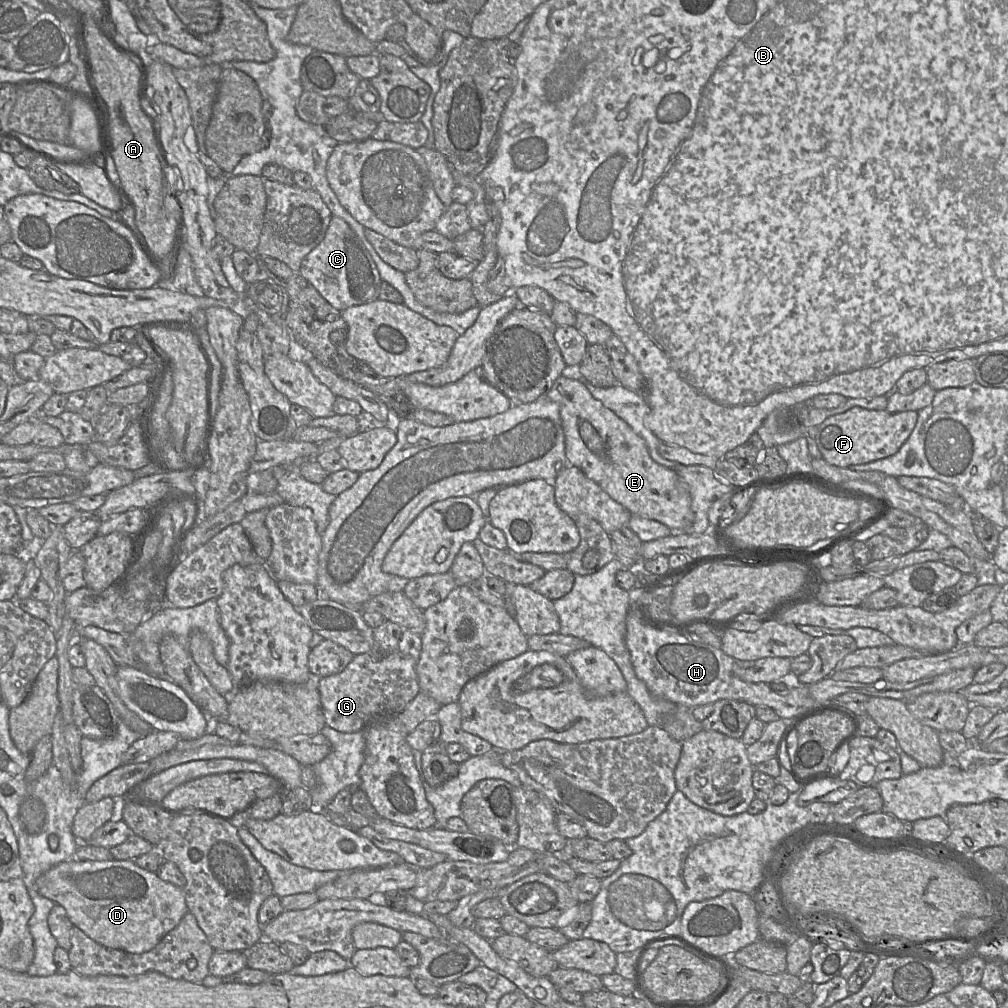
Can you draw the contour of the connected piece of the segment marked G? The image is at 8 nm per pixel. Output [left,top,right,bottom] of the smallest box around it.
[318,650,420,733]

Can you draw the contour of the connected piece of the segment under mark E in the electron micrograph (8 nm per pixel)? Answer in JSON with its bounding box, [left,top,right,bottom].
[546,375,695,533]

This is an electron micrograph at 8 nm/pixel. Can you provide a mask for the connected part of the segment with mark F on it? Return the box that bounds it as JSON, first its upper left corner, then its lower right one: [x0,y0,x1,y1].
[814,407,917,468]

